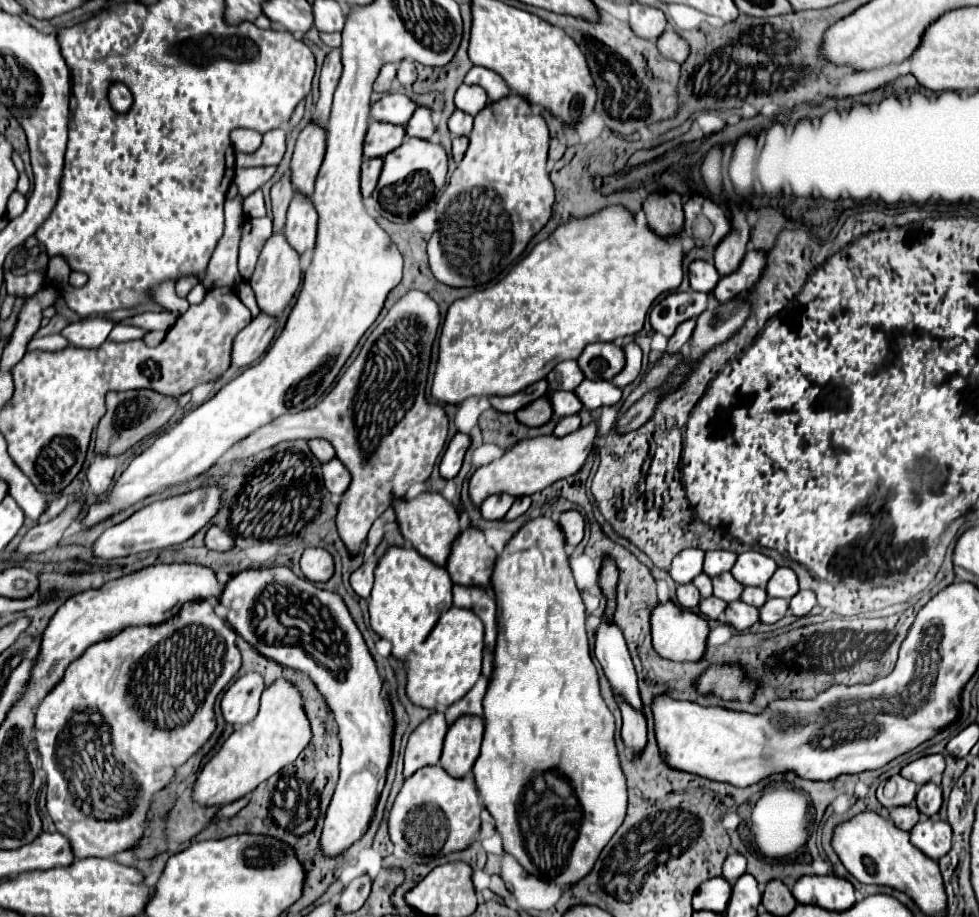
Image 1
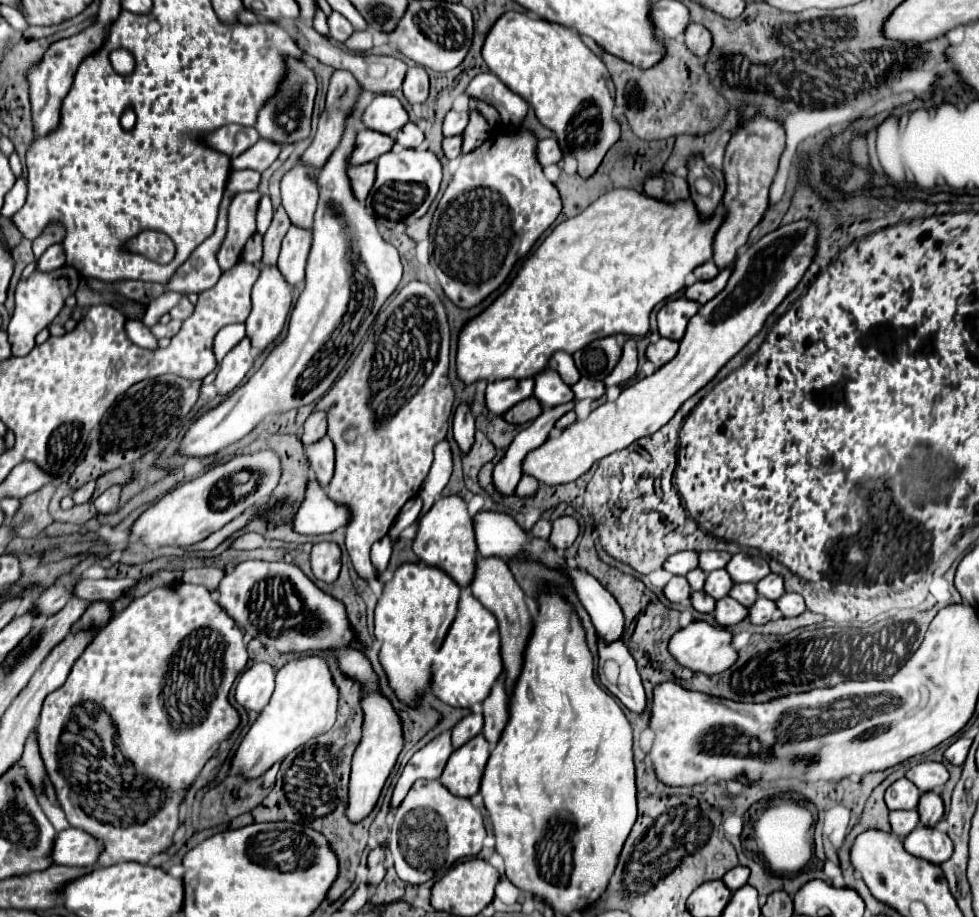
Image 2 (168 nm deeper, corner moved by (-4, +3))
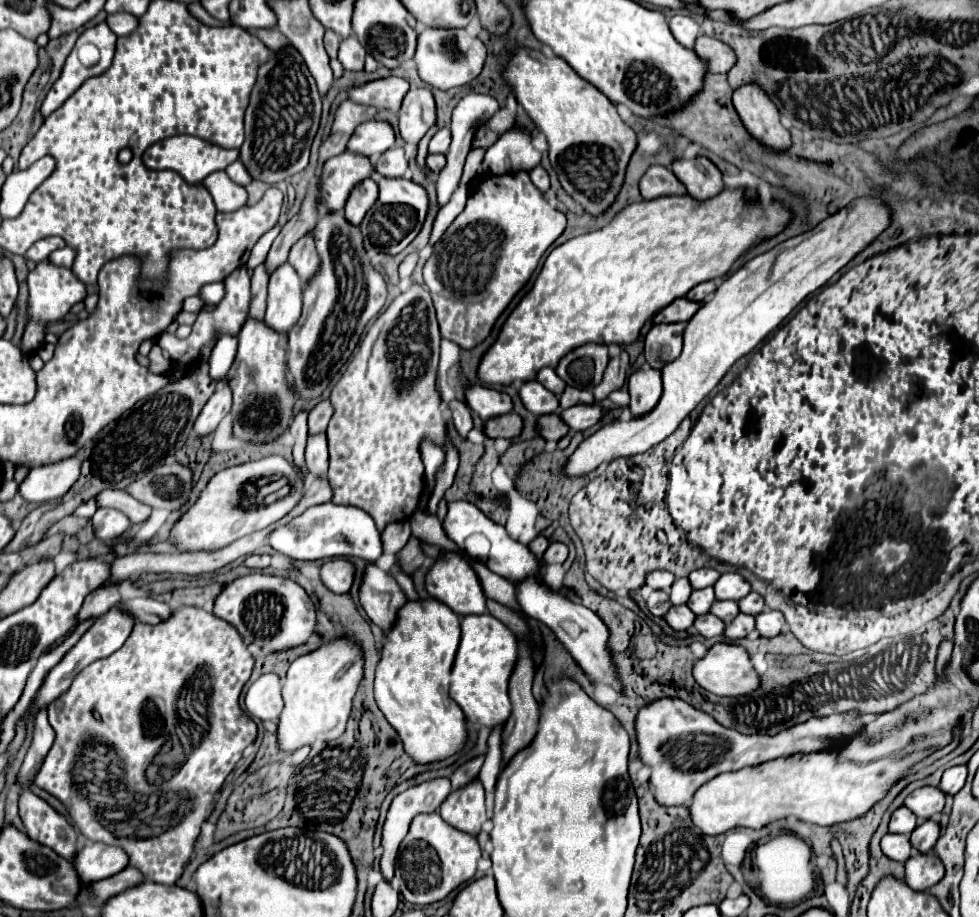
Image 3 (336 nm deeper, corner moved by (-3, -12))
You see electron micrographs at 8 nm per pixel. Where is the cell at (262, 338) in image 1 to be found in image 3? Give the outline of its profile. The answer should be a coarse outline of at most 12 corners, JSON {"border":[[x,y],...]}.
{"border":[[220,384],[196,418],[194,436],[214,432],[230,412],[232,392]]}

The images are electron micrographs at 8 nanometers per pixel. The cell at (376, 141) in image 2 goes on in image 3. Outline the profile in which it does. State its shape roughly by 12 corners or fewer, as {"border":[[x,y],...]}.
{"border":[[366,156],[328,158],[318,178],[320,214],[342,212],[374,174]]}

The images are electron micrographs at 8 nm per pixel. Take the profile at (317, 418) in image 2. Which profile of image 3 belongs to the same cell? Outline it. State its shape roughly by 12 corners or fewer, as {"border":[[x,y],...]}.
{"border":[[330,400],[318,402],[308,416],[310,434],[324,432],[332,408]]}

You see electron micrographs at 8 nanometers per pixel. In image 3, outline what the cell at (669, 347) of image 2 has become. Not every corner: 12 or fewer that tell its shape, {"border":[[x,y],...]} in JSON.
{"border":[[642,368],[628,378],[630,414],[644,416],[662,394],[662,374]]}

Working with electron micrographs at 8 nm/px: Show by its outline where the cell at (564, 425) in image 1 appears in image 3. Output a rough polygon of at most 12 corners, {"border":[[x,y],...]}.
{"border":[[560,414],[542,416],[536,430],[544,440],[560,440],[570,430]]}

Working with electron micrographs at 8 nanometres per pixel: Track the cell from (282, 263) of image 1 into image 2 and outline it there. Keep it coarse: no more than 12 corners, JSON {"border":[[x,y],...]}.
{"border":[[277,265],[253,285],[247,337],[261,353],[287,321],[293,287]]}

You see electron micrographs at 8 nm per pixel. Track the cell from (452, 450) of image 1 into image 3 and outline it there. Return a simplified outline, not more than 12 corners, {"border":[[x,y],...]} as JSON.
{"border":[[460,400],[448,402],[458,434],[472,430],[468,406]]}

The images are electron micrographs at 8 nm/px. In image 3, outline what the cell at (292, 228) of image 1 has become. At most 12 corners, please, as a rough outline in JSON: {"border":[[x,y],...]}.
{"border":[[290,264],[270,278],[264,324],[278,334],[300,318],[302,280]]}

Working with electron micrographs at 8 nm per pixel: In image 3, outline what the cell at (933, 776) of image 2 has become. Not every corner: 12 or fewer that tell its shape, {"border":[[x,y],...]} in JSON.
{"border":[[924,786],[906,798],[918,824],[944,808],[940,788]]}

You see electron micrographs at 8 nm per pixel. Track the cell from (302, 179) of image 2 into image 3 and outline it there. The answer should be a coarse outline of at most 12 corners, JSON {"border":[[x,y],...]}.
{"border":[[310,234],[290,250],[288,262],[308,284],[320,268]]}

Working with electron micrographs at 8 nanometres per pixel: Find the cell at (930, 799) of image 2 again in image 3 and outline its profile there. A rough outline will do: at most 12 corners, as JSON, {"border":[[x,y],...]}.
{"border":[[926,820],[910,834],[910,844],[928,854],[940,836],[940,826]]}

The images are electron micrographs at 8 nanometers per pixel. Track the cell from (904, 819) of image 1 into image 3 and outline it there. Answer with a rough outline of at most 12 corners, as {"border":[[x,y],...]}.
{"border":[[886,834],[880,842],[884,856],[906,862],[912,854],[906,834]]}

